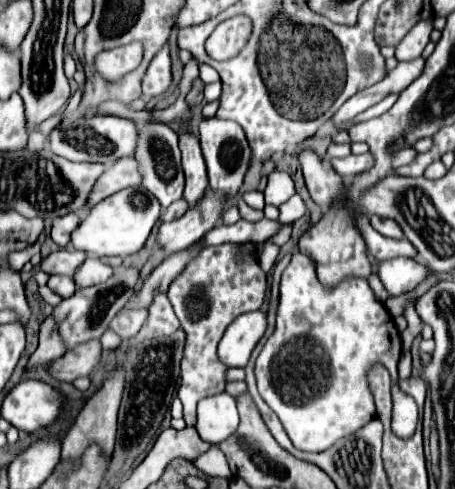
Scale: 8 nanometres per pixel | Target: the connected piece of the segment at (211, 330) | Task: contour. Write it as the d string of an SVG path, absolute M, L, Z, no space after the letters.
M224 243L218 247L204 247L204 251L186 267L184 275L178 275L168 289L168 299L186 331L178 397L184 405L184 421L188 427L196 425L196 403L224 391L226 367L220 363L216 347L226 327L242 313L256 311L264 303L266 273L258 263L236 263L236 247L240 245Z

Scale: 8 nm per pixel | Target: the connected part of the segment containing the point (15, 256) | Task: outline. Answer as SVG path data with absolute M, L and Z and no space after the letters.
M28 247L28 249L22 249L22 251L12 251L6 255L6 265L12 269L12 271L22 271L24 263L30 261L30 257L36 253L34 247Z

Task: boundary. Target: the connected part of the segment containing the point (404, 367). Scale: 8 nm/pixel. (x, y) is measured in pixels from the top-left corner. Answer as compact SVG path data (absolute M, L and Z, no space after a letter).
M402 347L403 356L400 358L398 364L398 375L400 379L406 379L411 376L412 372L412 358L411 347Z

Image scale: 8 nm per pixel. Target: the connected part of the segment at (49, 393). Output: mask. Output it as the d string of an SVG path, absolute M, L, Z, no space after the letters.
M20 381L2 403L2 417L16 429L34 433L52 425L64 405L64 393L44 381Z

